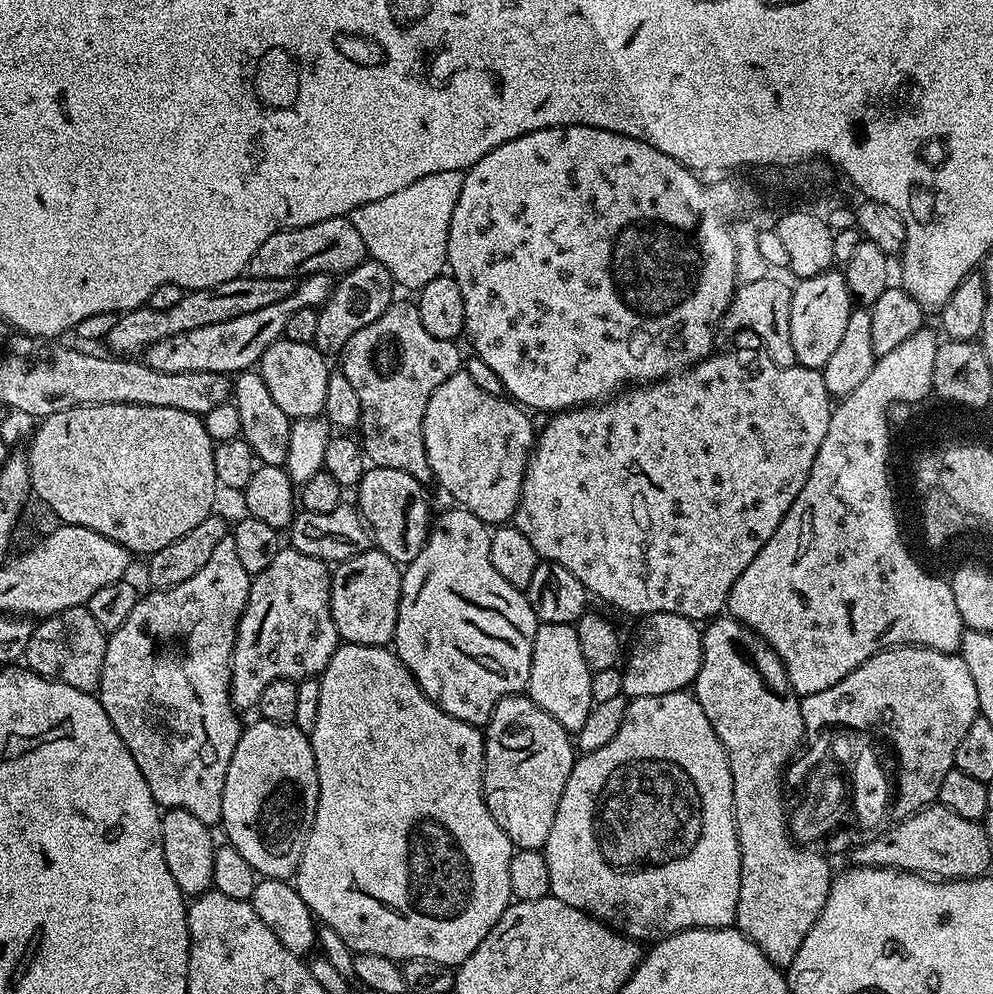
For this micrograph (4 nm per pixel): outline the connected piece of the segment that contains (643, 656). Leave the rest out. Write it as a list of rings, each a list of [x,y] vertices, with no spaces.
[[[659,612],[641,624],[640,637],[624,662],[622,694],[636,699],[687,689],[695,681],[704,657],[703,633],[697,623],[684,615]]]

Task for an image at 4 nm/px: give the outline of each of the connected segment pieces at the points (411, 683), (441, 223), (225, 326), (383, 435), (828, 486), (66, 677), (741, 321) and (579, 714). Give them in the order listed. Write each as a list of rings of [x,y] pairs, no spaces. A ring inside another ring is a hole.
[[[341,643],[334,650],[326,670],[320,673],[318,679],[320,682],[320,689],[318,690],[318,722],[314,722],[314,730],[310,733],[310,739],[312,749],[314,750],[314,762],[318,770],[318,786],[320,789],[318,790],[316,817],[304,847],[304,856],[300,860],[300,867],[296,869],[294,887],[298,890],[302,902],[306,902],[306,906],[312,911],[313,917],[320,924],[326,924],[334,930],[338,930],[338,934],[342,934],[342,942],[346,942],[346,946],[350,946],[353,953],[382,954],[386,958],[397,962],[413,960],[414,958],[430,958],[430,962],[442,962],[443,964],[459,966],[464,963],[466,958],[470,958],[470,954],[474,954],[474,950],[478,950],[482,938],[486,938],[486,934],[490,934],[492,927],[499,922],[502,914],[514,900],[510,890],[510,858],[512,857],[514,846],[510,842],[508,835],[502,830],[502,826],[498,826],[498,822],[494,822],[494,818],[484,801],[484,732],[475,724],[467,724],[450,714],[446,714],[446,710],[442,710],[434,701],[426,698],[426,694],[417,686],[416,679],[412,677],[408,667],[396,657],[395,651],[388,646],[375,648],[374,646],[362,646],[361,644]]]
[[[442,170],[426,178],[418,178],[418,182],[398,190],[398,194],[378,198],[378,202],[366,202],[351,212],[352,225],[354,230],[358,230],[358,234],[362,234],[362,242],[366,242],[369,257],[386,266],[386,270],[390,270],[393,280],[401,289],[424,288],[432,279],[445,271],[448,263],[450,218],[454,218],[454,206],[458,206],[458,194],[462,194],[463,181],[464,172]]]
[[[311,273],[297,283],[290,298],[274,302],[274,306],[254,310],[254,314],[242,314],[242,318],[230,318],[230,322],[218,322],[214,326],[186,330],[182,334],[174,334],[170,338],[154,342],[147,350],[146,362],[150,370],[158,370],[162,374],[191,372],[239,374],[255,369],[267,347],[283,337],[290,316],[303,307],[319,309],[320,305],[330,298],[333,287],[334,280],[329,273]]]
[[[397,299],[376,325],[362,326],[350,342],[342,349],[339,367],[350,378],[350,386],[358,390],[362,402],[362,418],[358,429],[362,437],[364,455],[377,468],[406,470],[421,482],[433,479],[430,462],[424,445],[424,419],[426,402],[430,394],[450,378],[450,374],[461,371],[462,356],[456,340],[434,338],[426,326],[422,326],[419,303]],[[388,328],[390,335],[400,347],[400,361],[389,376],[376,376],[372,365],[372,351],[376,348],[376,331]],[[344,356],[344,357],[343,357]],[[364,435],[364,436],[363,436]]]
[[[931,327],[920,328],[910,339],[902,342],[898,350],[892,350],[890,354],[877,359],[874,370],[869,377],[861,382],[858,390],[854,390],[849,396],[843,397],[833,407],[830,420],[830,430],[826,432],[826,438],[822,440],[822,446],[818,450],[818,458],[814,460],[814,466],[810,472],[810,478],[806,480],[806,486],[802,488],[802,494],[794,502],[788,513],[784,515],[783,522],[778,530],[768,539],[766,546],[750,562],[734,582],[734,586],[728,595],[727,611],[733,620],[739,620],[750,631],[758,633],[768,645],[775,650],[778,658],[784,664],[784,676],[788,680],[787,687],[797,697],[803,698],[810,694],[818,694],[818,690],[826,690],[834,686],[834,682],[842,682],[846,674],[850,674],[862,662],[866,662],[871,656],[885,652],[888,648],[901,646],[915,646],[917,648],[933,648],[939,652],[956,652],[960,647],[960,639],[966,630],[962,622],[962,614],[958,614],[958,602],[954,602],[951,583],[940,576],[931,576],[924,568],[918,570],[916,565],[905,555],[904,548],[900,547],[897,539],[896,526],[893,524],[892,508],[889,507],[888,488],[885,488],[884,478],[884,452],[885,452],[885,425],[884,406],[888,400],[912,400],[922,396],[926,391],[932,391],[932,371],[934,370],[934,354],[938,336],[930,330]]]
[[[81,606],[43,617],[33,627],[22,660],[31,672],[37,672],[47,680],[57,680],[66,686],[74,686],[74,690],[95,693],[100,686],[107,645],[108,636],[102,626],[94,622],[87,607]]]
[[[767,275],[758,282],[740,284],[732,301],[724,312],[718,325],[719,331],[724,332],[753,332],[760,339],[759,347],[768,353],[768,357],[783,368],[797,367],[794,346],[790,342],[790,302],[792,288],[780,280],[773,280]]]
[[[540,624],[537,627],[526,694],[569,734],[580,732],[586,718],[590,718],[594,703],[590,694],[592,674],[586,658],[582,658],[582,645],[573,625]]]

